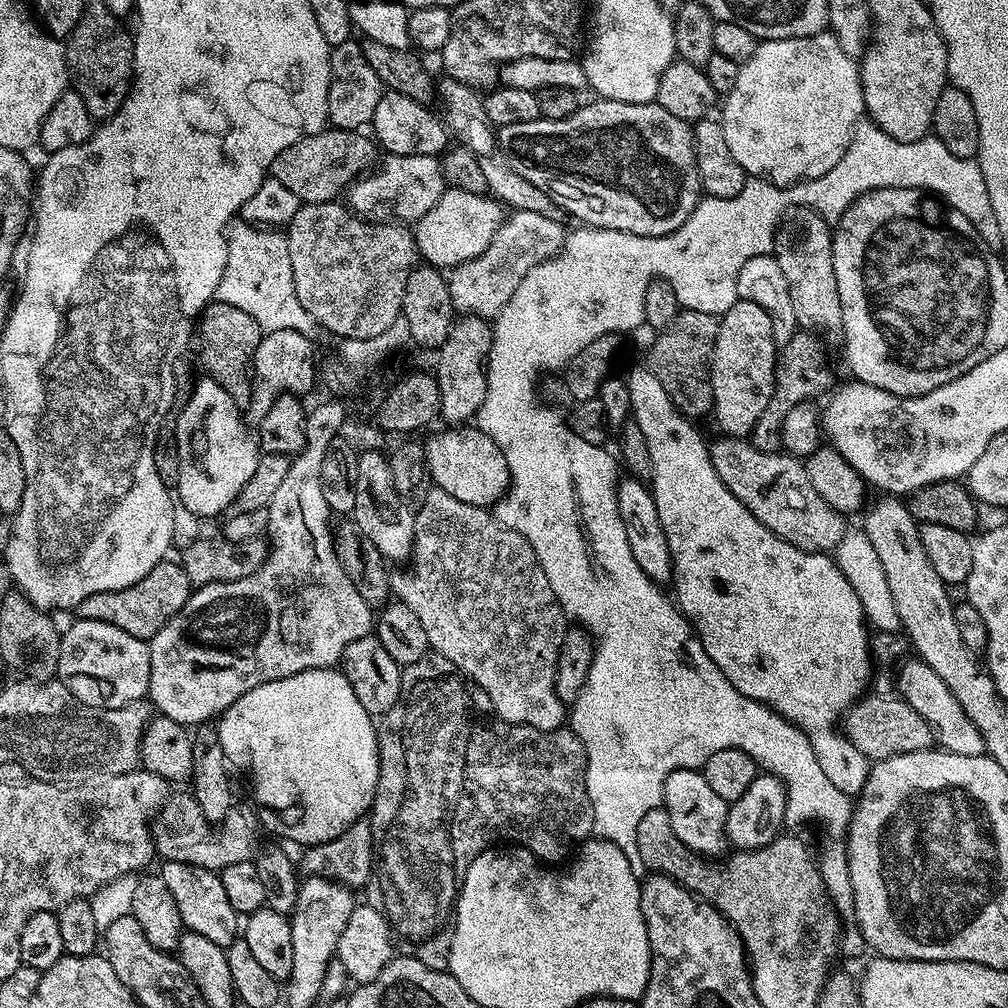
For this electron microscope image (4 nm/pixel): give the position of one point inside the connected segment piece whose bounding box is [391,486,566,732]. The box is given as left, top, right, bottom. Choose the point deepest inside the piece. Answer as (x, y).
(484, 602)

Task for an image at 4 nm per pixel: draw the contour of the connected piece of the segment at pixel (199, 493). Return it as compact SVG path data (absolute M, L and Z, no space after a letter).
M197 379L190 398L183 401L181 408L184 409L180 417L174 420L180 446L180 469L175 487L179 503L181 500L185 510L196 516L227 513L242 486L250 482L250 474L254 474L254 466L260 460L257 441L248 437L249 429L242 419L241 409L216 380Z

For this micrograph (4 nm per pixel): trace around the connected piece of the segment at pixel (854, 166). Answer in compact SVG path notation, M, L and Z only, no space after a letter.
M861 122L856 126L852 145L846 150L838 166L834 166L834 170L830 170L817 180L806 180L795 185L791 192L800 206L807 206L827 222L836 222L858 197L865 192L873 192L875 188L918 188L921 192L929 193L943 201L948 208L961 212L972 223L974 230L978 230L978 234L988 243L989 248L996 250L1001 247L998 220L994 218L990 194L986 194L986 180L982 178L979 163L975 159L963 160L950 154L950 150L946 150L946 146L942 146L942 142L932 134L914 142L902 142L898 138L890 138L890 134L886 134L876 124Z

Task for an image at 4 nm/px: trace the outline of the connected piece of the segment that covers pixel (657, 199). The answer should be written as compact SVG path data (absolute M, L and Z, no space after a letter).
M598 98L592 105L577 107L570 118L531 120L498 129L496 140L506 162L526 182L548 193L565 213L589 228L618 230L635 236L668 236L690 218L702 199L700 175L696 165L693 125L674 118L655 102L631 104Z

